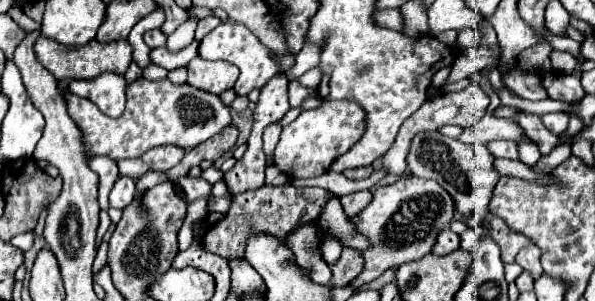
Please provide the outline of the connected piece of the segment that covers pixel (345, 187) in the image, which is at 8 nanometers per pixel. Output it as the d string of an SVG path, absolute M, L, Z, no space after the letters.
M329 171L329 173L323 173L321 177L302 179L293 179L292 184L295 187L320 187L323 189L329 189L331 193L335 195L347 195L347 193L353 193L353 191L359 191L359 189L369 189L373 187L377 181L381 181L385 177L385 173L373 173L369 179L363 179L363 181L351 181L351 179L345 179L341 173L335 173L335 171Z

